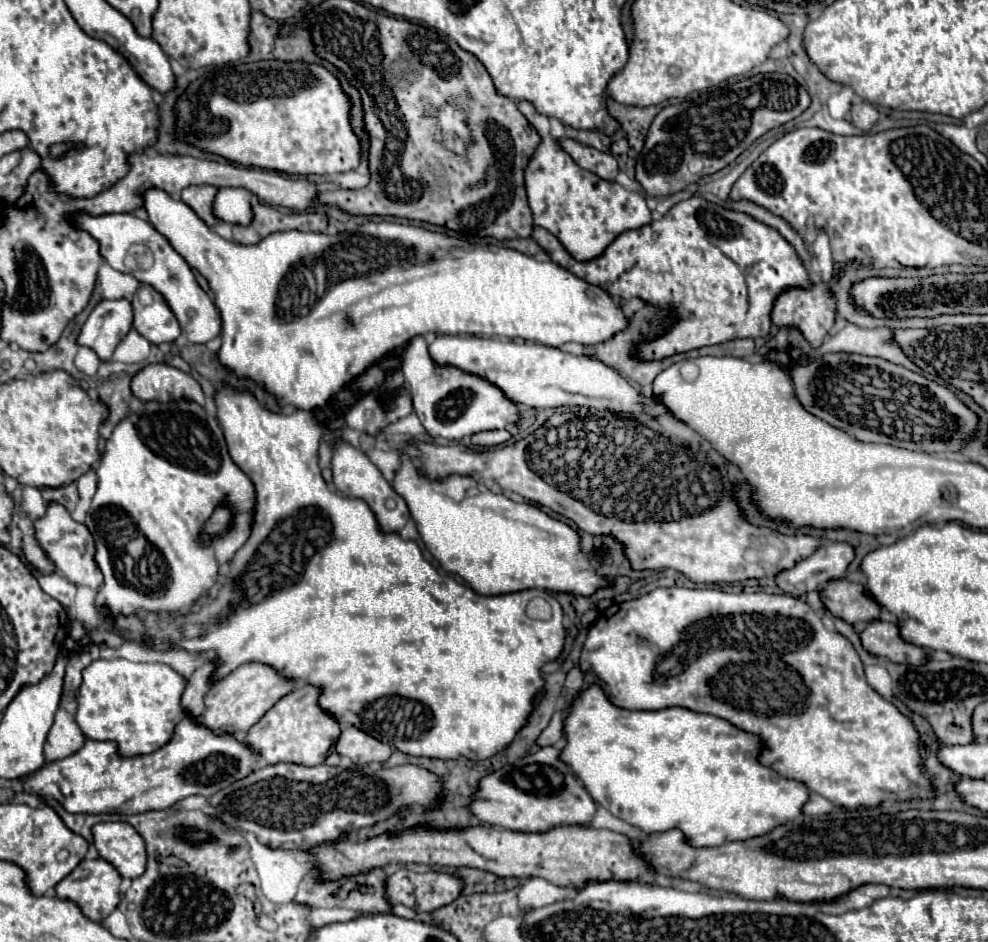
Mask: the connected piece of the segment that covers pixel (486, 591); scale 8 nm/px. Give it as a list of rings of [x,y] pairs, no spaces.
[[[404,456],[402,466],[394,478],[394,490],[406,500],[410,516],[416,522],[420,538],[430,550],[430,554],[440,562],[446,572],[462,576],[478,594],[490,596],[520,592],[528,588],[542,588],[552,592],[590,596],[606,584],[604,578],[596,574],[600,556],[594,554],[594,558],[590,558],[582,554],[580,536],[568,524],[550,518],[532,504],[516,504],[502,494],[492,494],[484,484],[476,482],[470,476],[452,474],[444,480],[426,480],[410,462],[410,458]]]

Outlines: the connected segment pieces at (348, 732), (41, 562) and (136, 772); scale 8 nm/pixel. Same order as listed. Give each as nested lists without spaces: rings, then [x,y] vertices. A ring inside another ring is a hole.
[[[344,726],[342,734],[336,742],[336,752],[340,756],[348,756],[356,764],[368,764],[368,762],[386,762],[392,754],[388,744],[382,744],[374,740],[372,736],[366,736],[366,732]]]
[[[22,516],[20,520],[20,528],[24,532],[24,554],[26,560],[40,572],[40,574],[48,574],[54,568],[54,564],[50,564],[50,560],[46,560],[46,554],[42,552],[42,548],[38,548],[38,542],[34,540],[34,528],[32,528],[32,520]]]
[[[190,716],[182,718],[168,744],[158,748],[152,754],[144,756],[118,756],[118,746],[110,740],[86,740],[82,748],[66,758],[48,762],[34,774],[28,774],[22,778],[22,790],[26,794],[40,796],[44,800],[58,800],[66,812],[72,814],[138,814],[138,812],[148,812],[148,810],[166,810],[174,806],[176,802],[202,794],[202,796],[212,796],[220,792],[222,788],[230,786],[234,780],[240,780],[242,776],[250,774],[254,766],[260,764],[260,756],[250,750],[246,744],[236,740],[234,736],[214,736],[206,726],[194,722]]]

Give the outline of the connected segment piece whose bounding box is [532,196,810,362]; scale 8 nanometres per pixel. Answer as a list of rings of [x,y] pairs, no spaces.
[[[692,196],[690,200],[676,204],[660,220],[654,220],[636,230],[622,232],[598,258],[592,258],[588,262],[574,260],[568,254],[568,250],[560,244],[560,240],[540,226],[534,226],[532,238],[540,248],[544,248],[544,252],[552,258],[552,262],[562,264],[562,268],[602,288],[612,298],[620,300],[642,298],[650,306],[672,312],[674,324],[666,330],[666,334],[638,344],[636,358],[642,362],[662,360],[680,352],[728,342],[734,338],[766,336],[772,326],[770,308],[774,304],[774,296],[778,296],[782,288],[792,288],[792,286],[806,288],[806,284],[810,284],[810,276],[804,270],[802,260],[776,230],[750,218],[748,214],[724,210],[722,206],[712,204],[700,196]]]

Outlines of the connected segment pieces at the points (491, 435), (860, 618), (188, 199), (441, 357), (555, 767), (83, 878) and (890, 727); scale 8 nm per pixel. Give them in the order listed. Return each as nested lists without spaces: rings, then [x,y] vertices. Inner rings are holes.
[[[488,430],[488,432],[478,432],[472,436],[474,446],[498,446],[506,440],[510,440],[508,430]]]
[[[844,578],[830,580],[820,598],[836,618],[846,620],[848,624],[866,624],[870,620],[876,620],[880,614],[880,606],[864,594],[864,586],[848,582]]]
[[[212,185],[188,186],[182,190],[182,202],[188,204],[200,220],[204,220],[208,226],[218,224],[212,214],[212,202],[218,189]]]
[[[438,336],[430,346],[429,354],[438,366],[454,366],[468,374],[480,376],[490,384],[498,386],[504,396],[516,404],[530,408],[558,408],[558,406],[588,406],[590,410],[612,410],[642,414],[650,410],[652,414],[668,414],[668,410],[656,398],[644,398],[636,388],[622,380],[618,372],[610,366],[590,358],[566,354],[552,346],[542,346],[534,342],[516,344],[500,338],[458,338],[458,336]],[[644,402],[648,408],[640,406]]]
[[[544,746],[538,752],[484,776],[470,800],[472,816],[482,824],[518,832],[546,832],[548,828],[562,824],[588,824],[596,806],[582,782],[570,772],[570,766],[560,762],[558,756],[560,748]]]
[[[102,858],[82,860],[82,864],[78,864],[78,868],[74,868],[74,872],[70,872],[70,876],[66,876],[64,880],[60,880],[56,884],[56,896],[78,904],[82,914],[86,918],[90,918],[92,922],[102,922],[120,904],[120,888],[118,886],[120,886],[120,874],[116,872],[116,868],[112,864],[108,864]]]
[[[656,588],[636,600],[612,604],[604,612],[600,612],[598,620],[590,626],[590,632],[586,636],[582,656],[580,656],[580,668],[588,676],[588,682],[598,682],[608,700],[620,708],[626,710],[662,710],[670,706],[682,706],[690,708],[694,712],[712,714],[718,718],[728,720],[736,728],[756,734],[762,740],[762,752],[758,756],[758,762],[762,766],[768,766],[776,770],[780,776],[798,780],[806,784],[810,792],[816,792],[828,800],[832,800],[838,806],[844,808],[858,808],[858,806],[878,806],[882,800],[908,800],[908,798],[926,798],[932,796],[932,786],[924,774],[924,766],[920,764],[918,754],[918,732],[912,726],[910,720],[906,720],[894,704],[882,700],[878,692],[874,692],[864,678],[862,662],[858,658],[858,652],[854,652],[854,646],[838,632],[826,630],[818,614],[802,600],[782,594],[728,594],[722,590],[690,590],[690,588]]]

